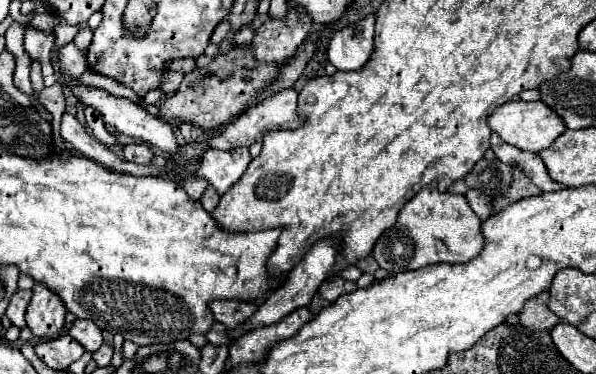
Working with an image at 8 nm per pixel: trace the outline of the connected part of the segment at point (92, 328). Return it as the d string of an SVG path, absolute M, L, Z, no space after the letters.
M76 319L68 331L86 351L96 351L102 345L102 331L88 319Z

